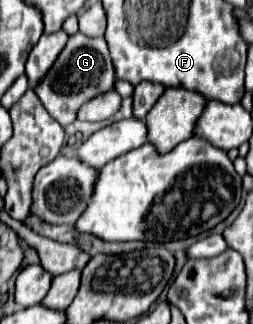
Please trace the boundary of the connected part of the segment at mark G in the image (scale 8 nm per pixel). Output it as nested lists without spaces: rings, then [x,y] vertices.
[[[76,33],[68,39],[64,51],[60,53],[56,65],[50,69],[48,77],[36,85],[36,93],[40,101],[44,103],[46,111],[62,125],[70,125],[76,119],[76,113],[80,105],[102,91],[110,91],[114,85],[114,67],[108,53],[108,43],[104,37],[86,37],[82,33]]]

